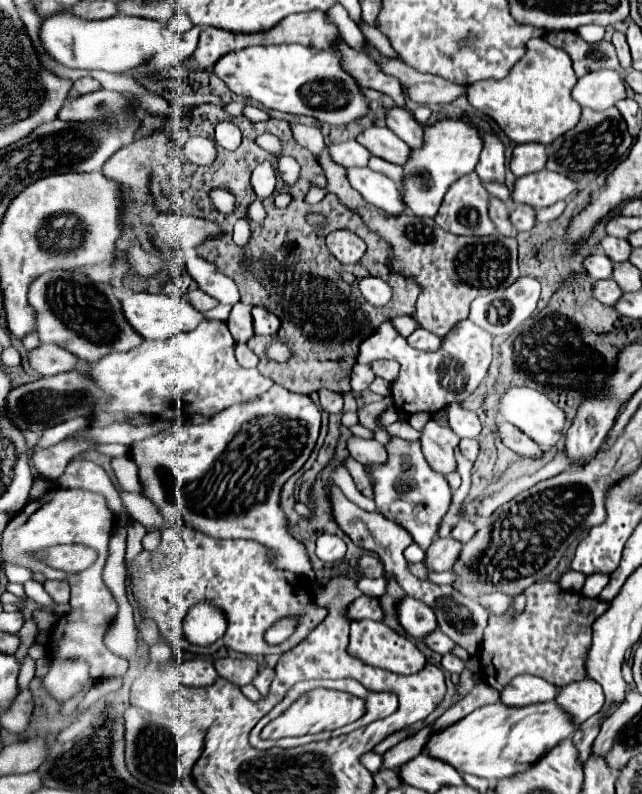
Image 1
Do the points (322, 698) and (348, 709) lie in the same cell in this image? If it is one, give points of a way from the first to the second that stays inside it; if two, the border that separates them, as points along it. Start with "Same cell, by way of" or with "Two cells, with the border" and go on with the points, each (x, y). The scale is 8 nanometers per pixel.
Same cell, by way of (335, 704)

